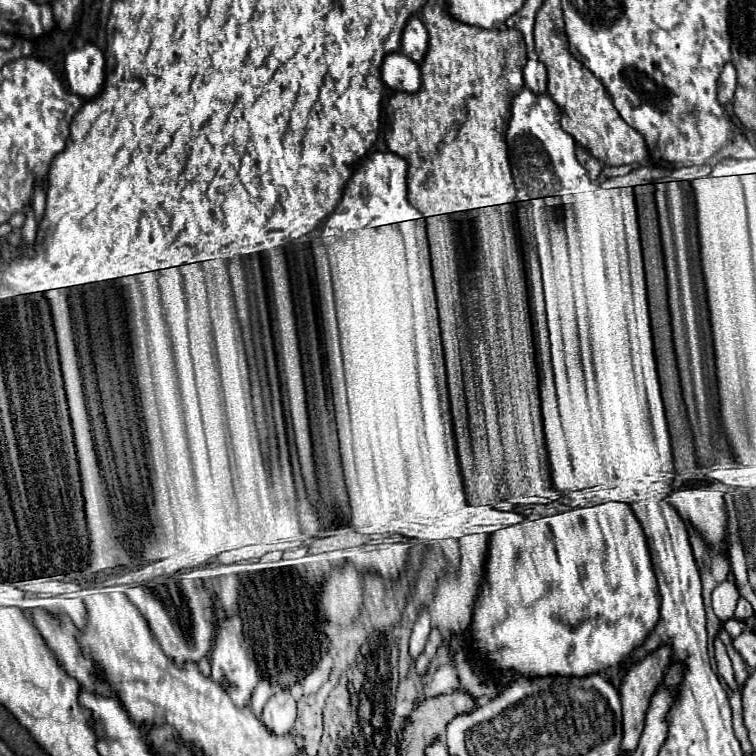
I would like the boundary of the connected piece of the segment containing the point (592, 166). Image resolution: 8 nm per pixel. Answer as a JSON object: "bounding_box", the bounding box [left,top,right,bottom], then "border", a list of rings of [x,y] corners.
{"bounding_box":[583,152,603,180],"border":[[[585,152],[585,164],[583,164],[583,166],[587,168],[591,180],[597,180],[597,176],[599,176],[599,172],[601,172],[601,168],[603,168],[603,164],[601,164],[597,158],[593,158],[589,152]]]}

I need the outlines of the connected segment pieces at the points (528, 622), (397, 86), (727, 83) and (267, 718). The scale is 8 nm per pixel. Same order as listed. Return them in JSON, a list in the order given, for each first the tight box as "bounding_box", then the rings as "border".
[{"bounding_box":[471,502,661,678],"border":[[[605,502],[589,508],[574,508],[568,512],[559,512],[555,516],[525,520],[521,524],[515,524],[491,534],[487,574],[485,574],[479,598],[475,602],[475,612],[471,622],[471,632],[473,632],[471,648],[475,656],[489,660],[495,670],[513,670],[529,678],[557,676],[557,674],[559,676],[599,674],[609,666],[621,666],[625,662],[625,656],[629,656],[633,648],[639,648],[645,642],[645,636],[649,636],[649,632],[655,628],[659,620],[659,604],[661,604],[661,598],[659,598],[653,564],[649,560],[649,548],[645,544],[645,534],[641,532],[641,524],[637,524],[637,518],[633,516],[631,506],[625,502]]]},{"bounding_box":[381,52,421,92],"border":[[[401,52],[385,56],[381,66],[381,78],[391,90],[397,92],[417,92],[417,88],[421,86],[419,66]]]},{"bounding_box":[719,62,737,104],"border":[[[727,62],[723,72],[721,72],[721,78],[719,78],[719,102],[721,104],[727,104],[733,98],[735,82],[737,82],[735,80],[735,68],[731,62]]]},{"bounding_box":[261,690,297,736],"border":[[[275,690],[269,698],[261,722],[269,732],[283,736],[293,730],[293,724],[297,717],[297,702],[291,698],[287,690]]]}]

